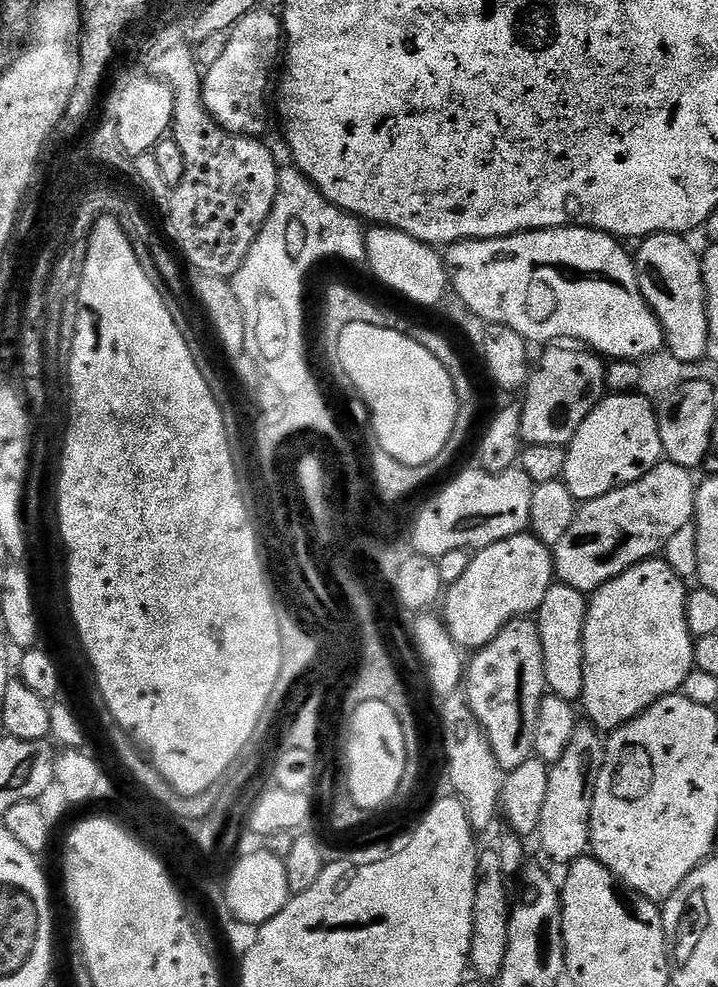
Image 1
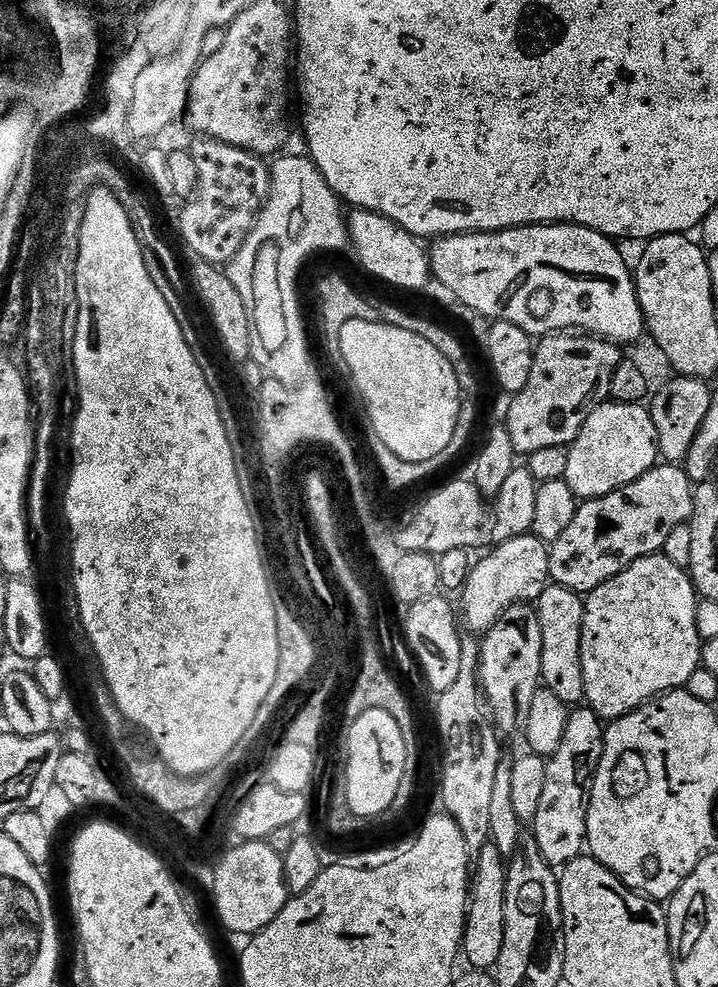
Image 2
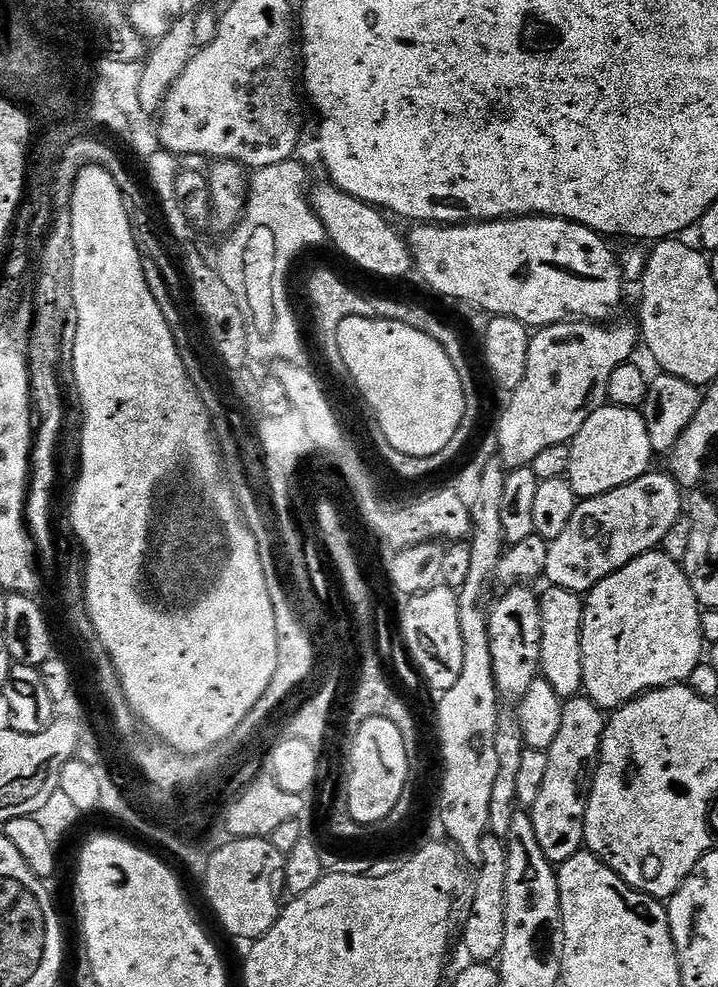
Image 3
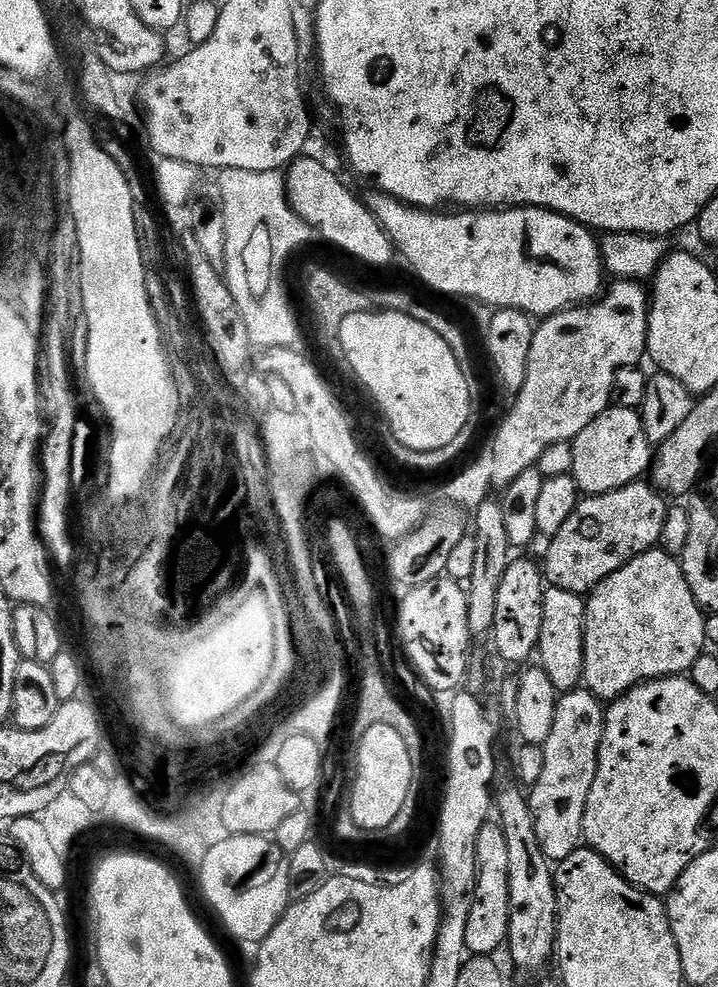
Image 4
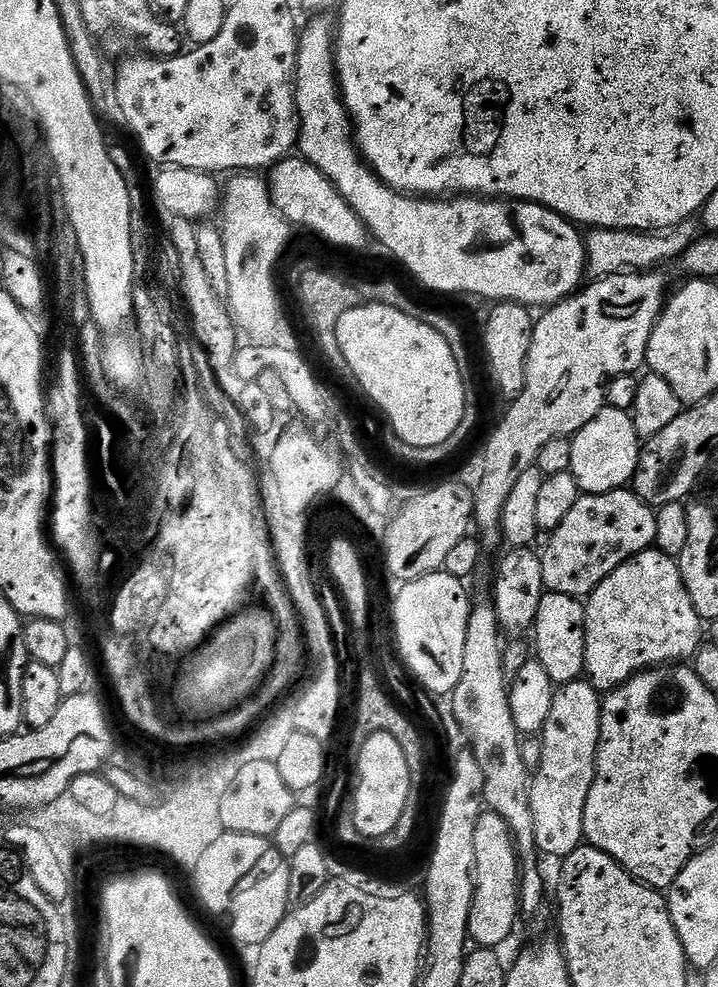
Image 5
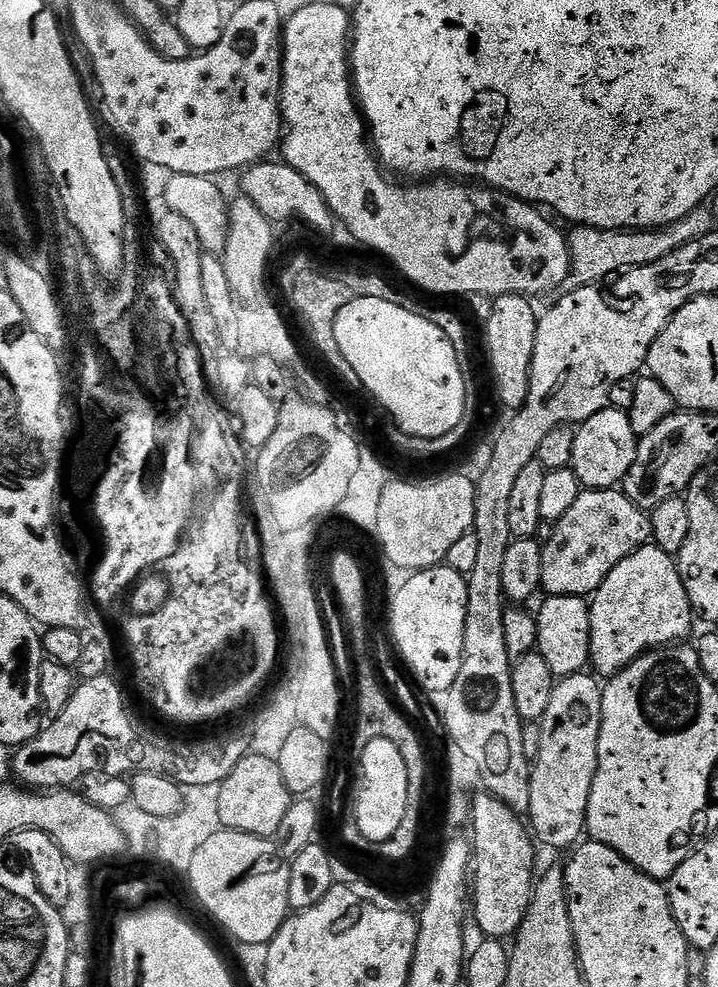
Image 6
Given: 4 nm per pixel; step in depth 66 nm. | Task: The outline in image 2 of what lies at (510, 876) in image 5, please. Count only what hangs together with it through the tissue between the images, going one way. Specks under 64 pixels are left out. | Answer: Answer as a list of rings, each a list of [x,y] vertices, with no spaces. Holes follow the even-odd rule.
[[[489,842],[474,860],[474,875],[470,880],[468,920],[464,924],[462,956],[476,970],[495,969],[502,954],[502,942],[506,938],[506,860],[500,856],[498,846]]]

